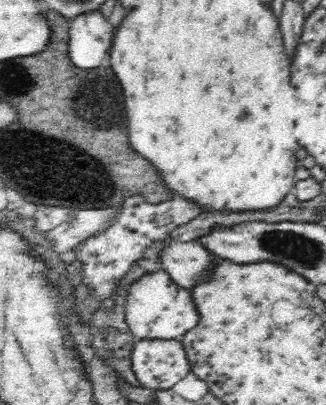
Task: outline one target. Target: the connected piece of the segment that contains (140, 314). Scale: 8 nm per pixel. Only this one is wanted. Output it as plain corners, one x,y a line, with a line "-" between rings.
162,267
142,274
124,290
125,323
137,339
181,339
196,324
198,314
190,290
175,284

